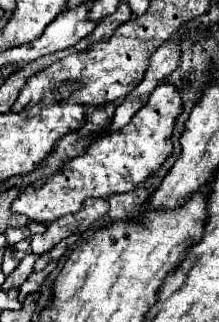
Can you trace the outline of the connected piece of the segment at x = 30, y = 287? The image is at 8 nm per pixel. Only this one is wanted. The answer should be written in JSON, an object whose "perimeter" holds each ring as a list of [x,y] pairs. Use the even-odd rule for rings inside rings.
{"perimeter":[[[35,271],[21,287],[19,287],[19,299],[21,301],[25,301],[25,297],[29,295],[29,293],[35,293],[35,291],[39,291],[39,287],[41,287],[41,283],[43,283],[43,279],[41,279],[41,275]]]}

